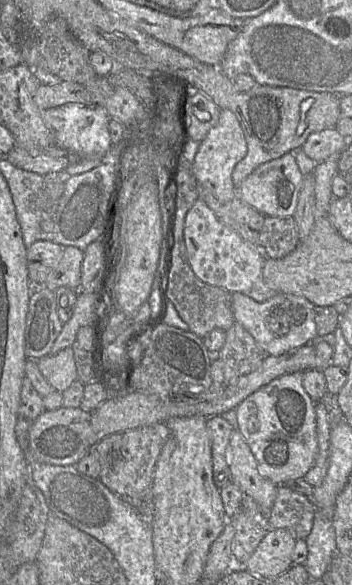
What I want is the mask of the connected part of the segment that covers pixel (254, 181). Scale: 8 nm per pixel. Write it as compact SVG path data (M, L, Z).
M291 152L258 166L237 187L237 195L265 216L290 217L294 215L304 175Z

